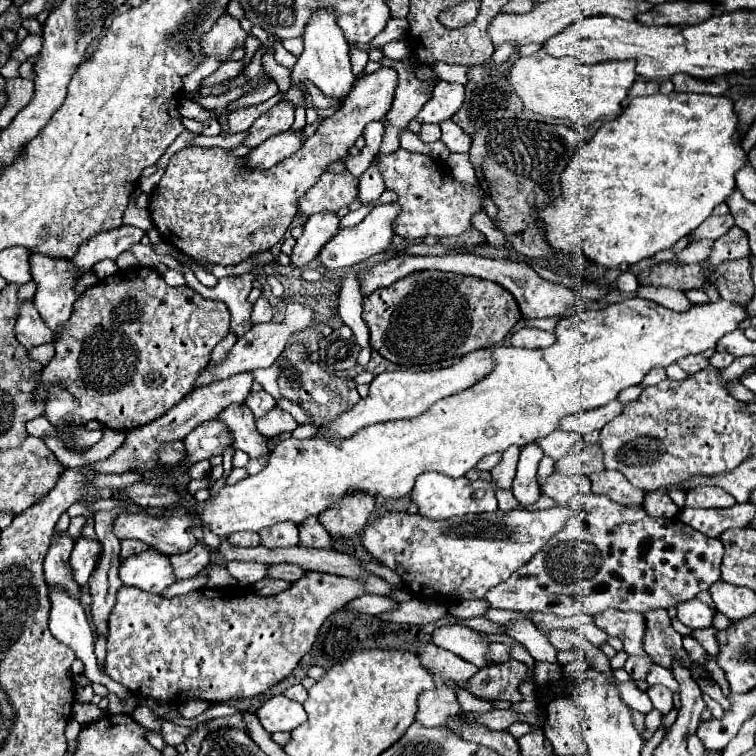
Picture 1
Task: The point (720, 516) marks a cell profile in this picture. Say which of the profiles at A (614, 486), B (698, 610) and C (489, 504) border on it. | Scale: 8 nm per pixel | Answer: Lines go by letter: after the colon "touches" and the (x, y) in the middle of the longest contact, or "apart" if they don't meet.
A: apart
B: apart
C: apart

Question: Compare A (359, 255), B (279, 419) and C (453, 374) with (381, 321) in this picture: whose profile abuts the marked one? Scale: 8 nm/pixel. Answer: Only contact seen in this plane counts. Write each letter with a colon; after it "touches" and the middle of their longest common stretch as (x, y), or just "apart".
A: apart
B: apart
C: touches (476, 349)

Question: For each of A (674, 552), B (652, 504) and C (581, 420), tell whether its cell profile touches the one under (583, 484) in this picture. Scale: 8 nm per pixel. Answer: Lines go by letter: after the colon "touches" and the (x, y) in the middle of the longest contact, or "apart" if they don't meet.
A: touches (578, 495)
B: apart
C: apart

